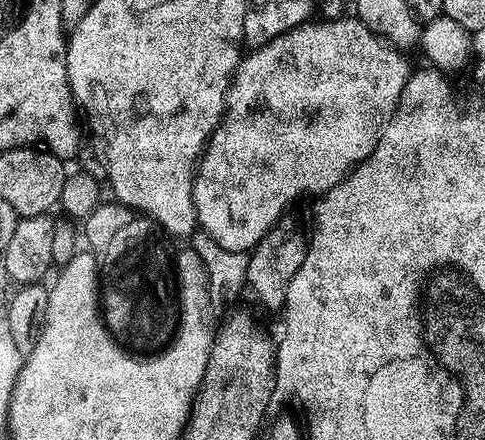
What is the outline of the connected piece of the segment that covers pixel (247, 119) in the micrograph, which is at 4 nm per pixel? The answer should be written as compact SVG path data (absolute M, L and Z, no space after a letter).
M349 17L349 19L324 19L321 23L316 22L300 23L294 29L274 37L266 45L249 50L241 58L240 63L236 66L236 71L232 74L232 84L228 86L224 104L224 115L220 118L219 125L216 126L216 132L208 139L208 145L198 160L192 180L192 200L199 230L214 237L214 241L218 241L218 245L222 245L222 249L251 252L252 248L259 245L267 231L275 223L280 222L282 216L287 212L284 210L299 195L304 195L307 191L327 193L331 187L338 186L363 159L370 159L380 140L384 124L395 111L402 89L409 79L410 68L408 69L408 63L404 60L407 59L405 52L378 38L374 32L366 29L366 25L359 19Z

